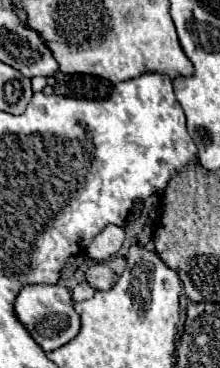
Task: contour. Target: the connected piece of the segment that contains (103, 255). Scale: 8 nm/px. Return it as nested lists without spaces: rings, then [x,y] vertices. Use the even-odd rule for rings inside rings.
[[[107,225],[87,247],[87,255],[95,261],[109,261],[111,257],[117,255],[125,241],[125,231],[123,227],[117,225]]]

